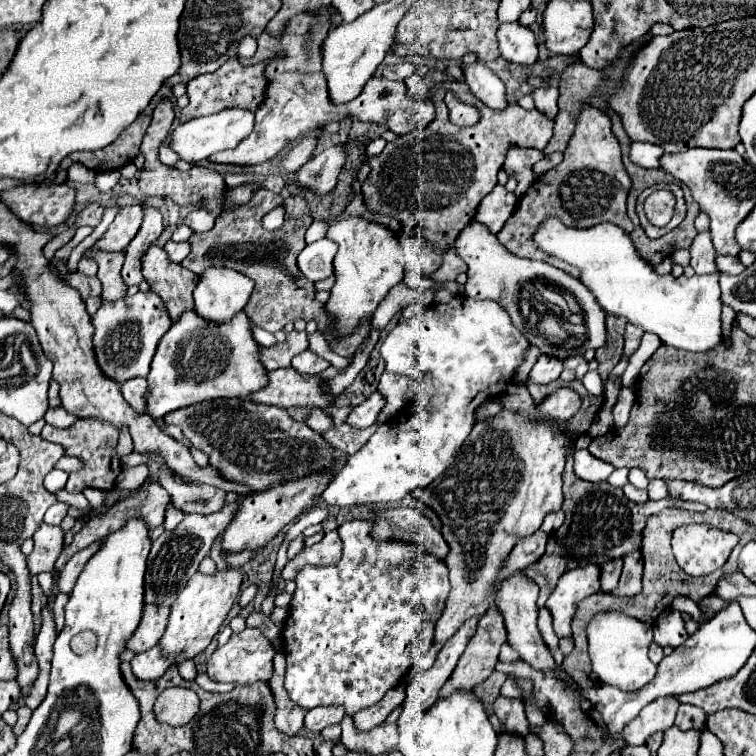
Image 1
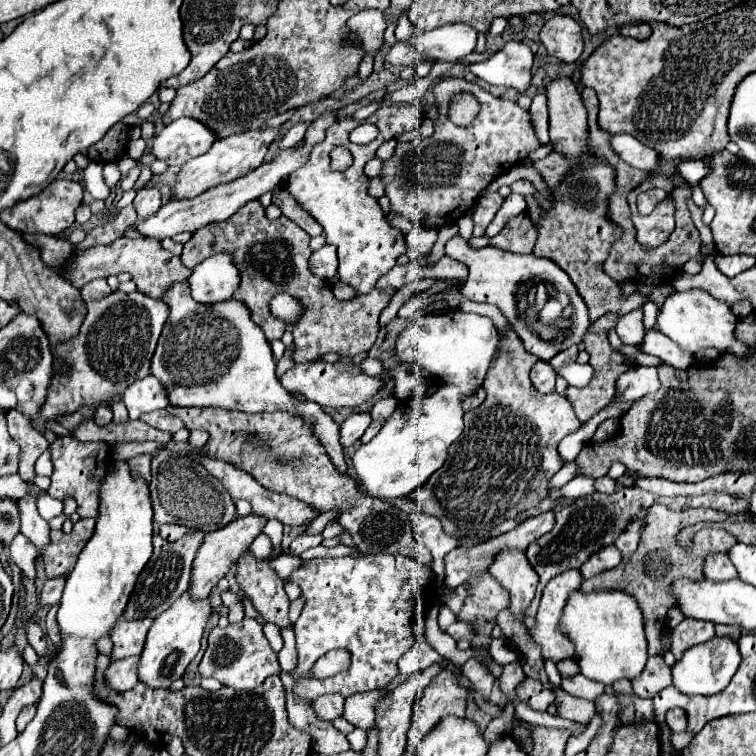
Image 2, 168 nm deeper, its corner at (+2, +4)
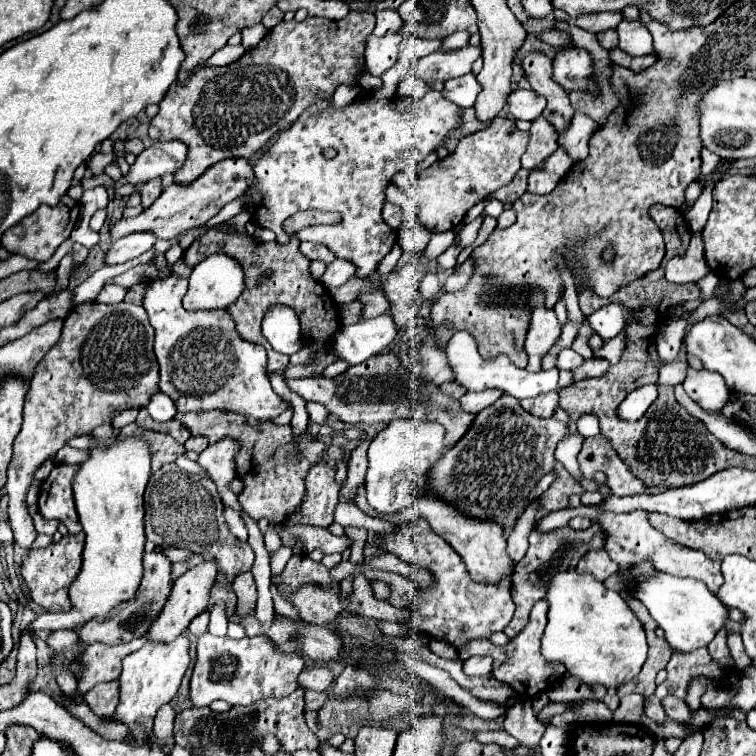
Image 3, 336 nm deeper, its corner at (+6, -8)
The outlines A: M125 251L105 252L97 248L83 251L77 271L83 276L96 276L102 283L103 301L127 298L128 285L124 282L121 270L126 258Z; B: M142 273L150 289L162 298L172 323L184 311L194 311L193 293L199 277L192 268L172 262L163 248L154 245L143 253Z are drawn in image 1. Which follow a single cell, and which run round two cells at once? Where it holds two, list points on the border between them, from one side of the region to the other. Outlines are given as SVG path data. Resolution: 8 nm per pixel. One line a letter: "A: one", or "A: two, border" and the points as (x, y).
A: two, border (82, 256), (89, 256), (95, 261), (97, 268), (95, 275)
B: one

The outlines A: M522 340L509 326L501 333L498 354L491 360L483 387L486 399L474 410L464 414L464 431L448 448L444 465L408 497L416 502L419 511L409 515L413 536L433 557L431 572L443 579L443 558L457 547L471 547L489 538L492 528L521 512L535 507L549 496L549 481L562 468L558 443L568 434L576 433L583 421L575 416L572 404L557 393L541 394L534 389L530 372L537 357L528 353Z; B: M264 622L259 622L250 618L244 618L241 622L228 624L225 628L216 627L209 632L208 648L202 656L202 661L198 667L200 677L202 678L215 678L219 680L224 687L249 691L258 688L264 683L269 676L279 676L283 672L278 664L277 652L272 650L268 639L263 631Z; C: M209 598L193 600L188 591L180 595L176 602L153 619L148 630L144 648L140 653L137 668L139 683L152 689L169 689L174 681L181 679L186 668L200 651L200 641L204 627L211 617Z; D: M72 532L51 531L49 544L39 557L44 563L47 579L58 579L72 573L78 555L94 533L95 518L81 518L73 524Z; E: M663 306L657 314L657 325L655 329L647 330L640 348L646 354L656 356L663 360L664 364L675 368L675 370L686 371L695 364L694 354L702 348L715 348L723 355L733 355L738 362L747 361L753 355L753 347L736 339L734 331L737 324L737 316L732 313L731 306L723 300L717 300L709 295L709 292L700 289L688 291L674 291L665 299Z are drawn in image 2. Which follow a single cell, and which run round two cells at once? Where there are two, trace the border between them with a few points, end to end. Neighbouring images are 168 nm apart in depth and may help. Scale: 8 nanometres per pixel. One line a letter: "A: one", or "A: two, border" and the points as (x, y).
A: two, border (420, 510), (432, 515), (440, 523), (440, 526), (458, 541), (459, 546)
B: one
C: one
D: one
E: two, border (655, 328), (674, 341), (693, 355)

